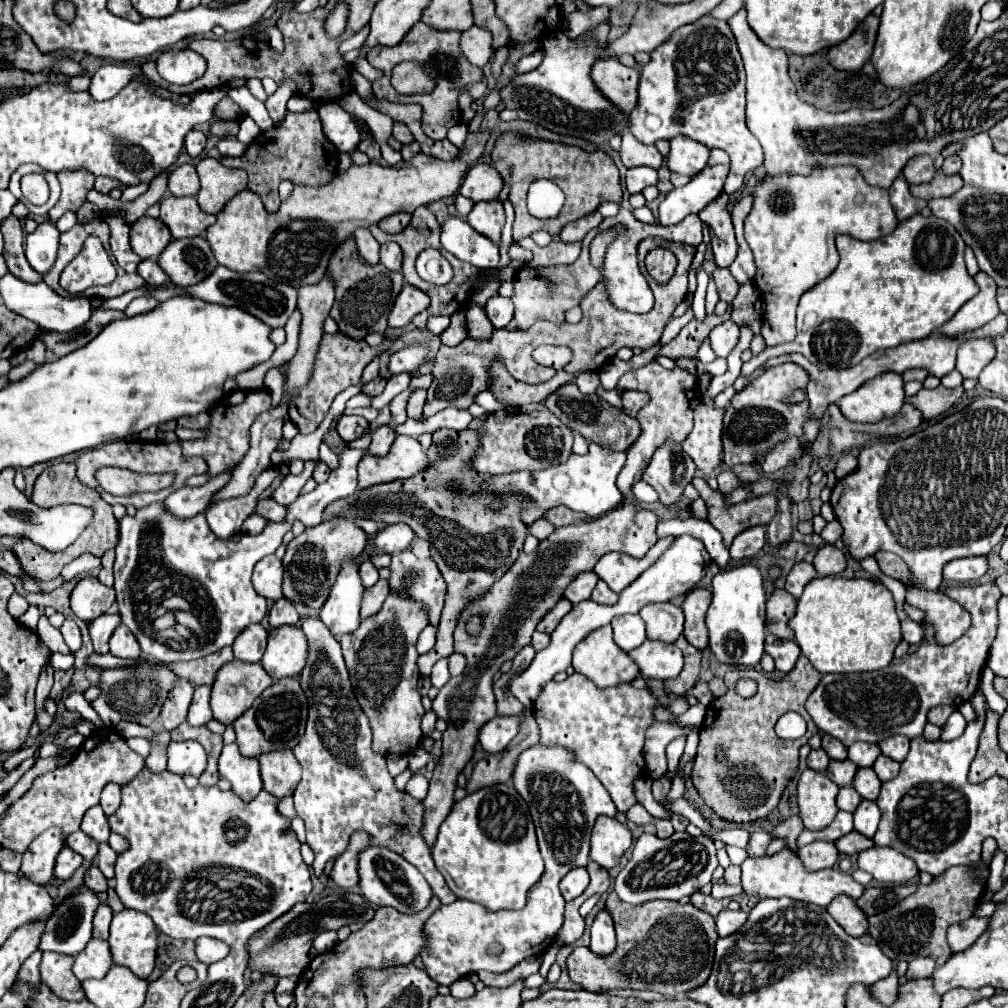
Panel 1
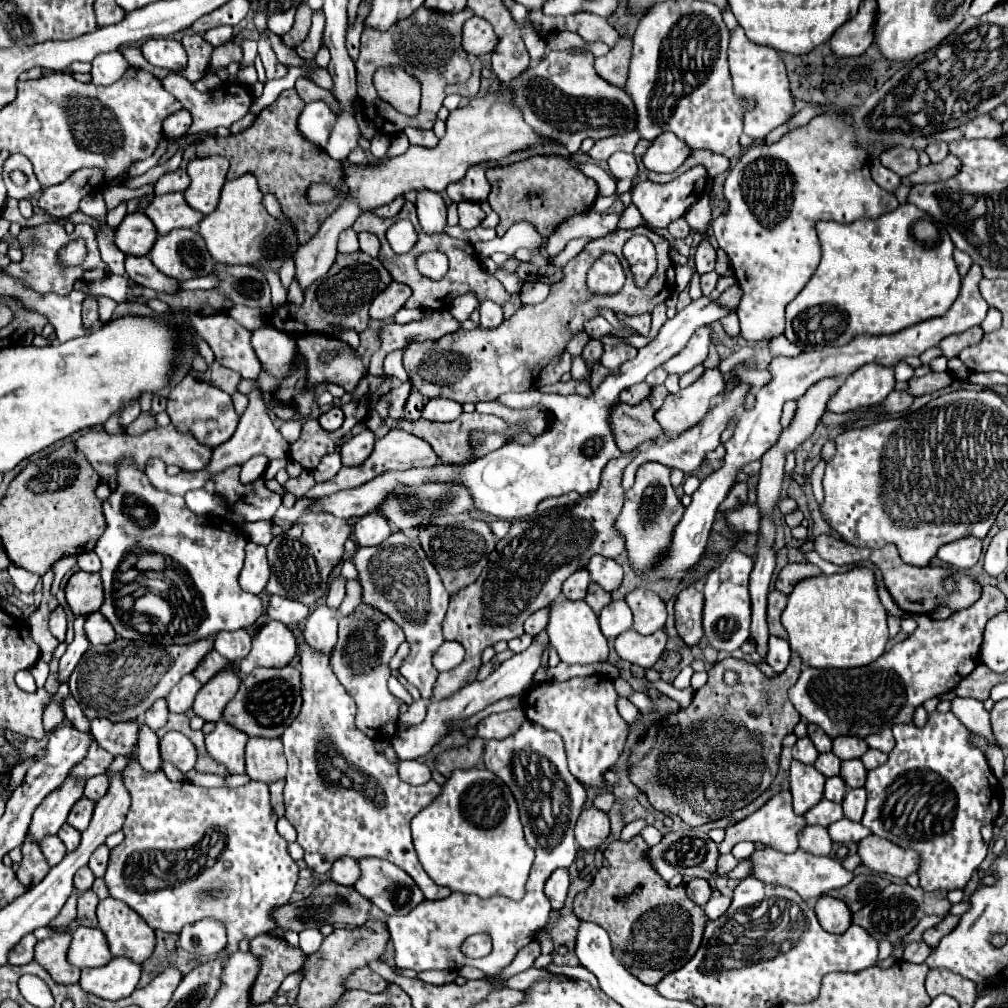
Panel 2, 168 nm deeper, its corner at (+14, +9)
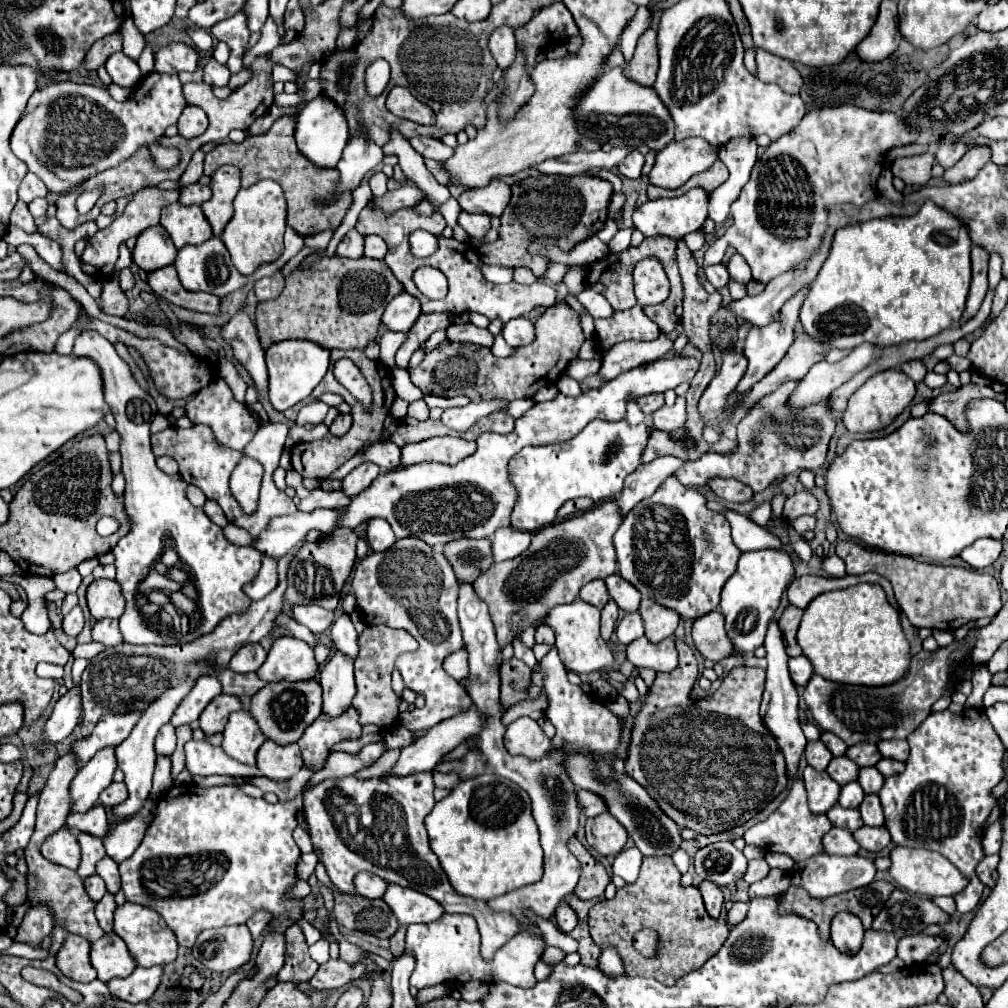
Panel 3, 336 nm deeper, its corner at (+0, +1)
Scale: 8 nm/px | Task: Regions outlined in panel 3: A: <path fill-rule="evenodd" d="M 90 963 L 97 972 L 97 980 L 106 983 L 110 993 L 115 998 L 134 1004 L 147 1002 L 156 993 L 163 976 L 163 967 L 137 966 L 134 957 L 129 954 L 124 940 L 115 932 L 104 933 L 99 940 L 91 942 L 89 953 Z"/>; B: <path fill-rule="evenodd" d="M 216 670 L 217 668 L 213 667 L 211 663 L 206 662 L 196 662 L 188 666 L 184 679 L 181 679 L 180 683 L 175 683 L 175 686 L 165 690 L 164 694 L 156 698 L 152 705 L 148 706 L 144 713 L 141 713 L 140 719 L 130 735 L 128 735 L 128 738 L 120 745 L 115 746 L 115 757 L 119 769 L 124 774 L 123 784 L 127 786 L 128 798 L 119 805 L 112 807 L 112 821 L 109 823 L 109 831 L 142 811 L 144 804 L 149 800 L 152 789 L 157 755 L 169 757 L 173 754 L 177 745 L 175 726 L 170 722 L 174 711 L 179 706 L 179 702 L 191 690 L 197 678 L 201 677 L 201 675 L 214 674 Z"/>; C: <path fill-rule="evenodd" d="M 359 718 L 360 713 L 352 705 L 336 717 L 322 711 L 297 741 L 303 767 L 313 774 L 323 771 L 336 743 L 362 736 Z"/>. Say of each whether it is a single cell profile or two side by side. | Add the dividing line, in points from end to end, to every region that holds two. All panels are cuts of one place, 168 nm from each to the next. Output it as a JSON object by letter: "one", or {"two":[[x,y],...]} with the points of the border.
{"A":{"two":[[137,966],[128,975],[112,977],[104,982]]},"B":{"two":[[169,721],[157,731],[155,736],[154,748],[157,754]]},"C":"one"}

